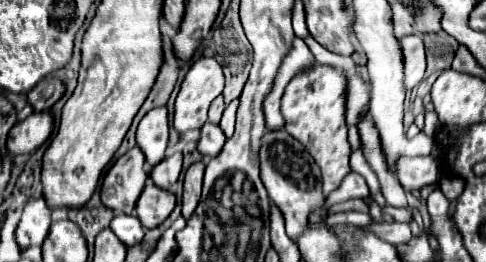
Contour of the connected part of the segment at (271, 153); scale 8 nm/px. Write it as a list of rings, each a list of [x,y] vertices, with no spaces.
[[[286,130],[268,132],[262,138],[260,148],[260,168],[262,168],[262,182],[268,190],[270,200],[280,208],[286,218],[286,234],[292,242],[308,230],[310,214],[320,210],[326,204],[326,196],[322,194],[322,174],[314,158],[306,152],[306,148],[292,138]]]

